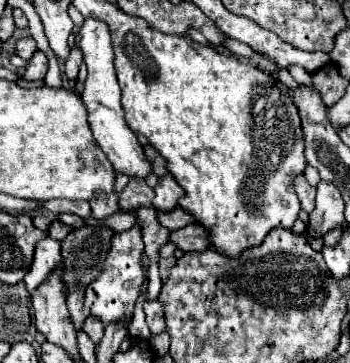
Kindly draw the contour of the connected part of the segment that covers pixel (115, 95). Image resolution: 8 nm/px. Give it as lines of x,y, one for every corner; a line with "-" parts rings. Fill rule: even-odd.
96,17
84,19
84,25
80,27
80,47
84,53
84,61
88,65
88,77
84,83
82,91
82,101
88,109
88,123
94,133
94,139
98,141
100,149
106,153
110,163
114,165
116,171
122,171
130,177
146,177
150,169
150,161
142,153
142,145
136,139
136,133
126,125
124,121
124,109
120,105
120,87
116,81
116,71
114,71
114,51
110,43
110,31
104,21
98,21

